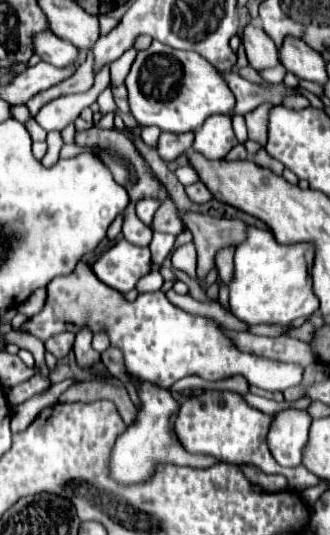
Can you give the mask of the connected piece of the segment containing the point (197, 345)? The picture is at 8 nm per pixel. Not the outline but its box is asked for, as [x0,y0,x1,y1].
[18,261,304,391]

